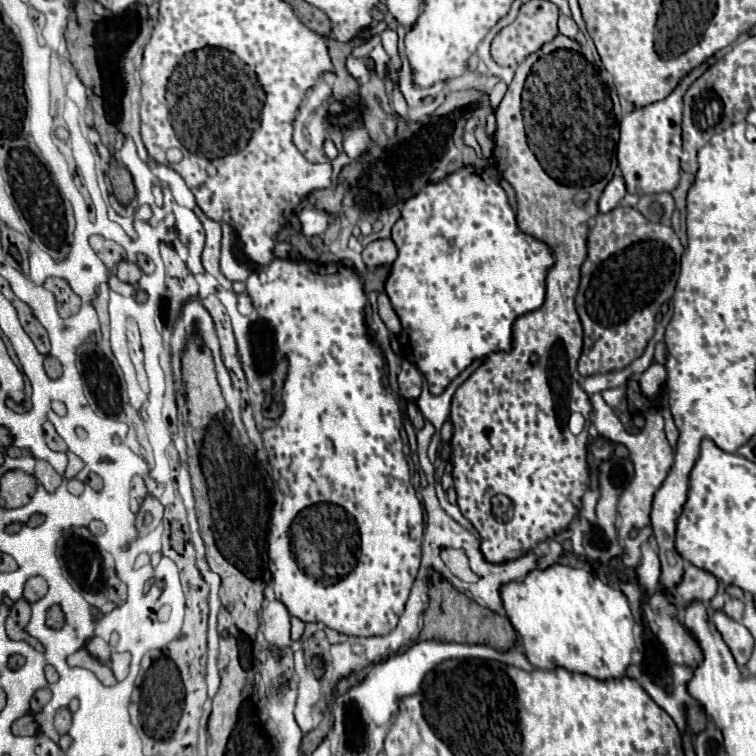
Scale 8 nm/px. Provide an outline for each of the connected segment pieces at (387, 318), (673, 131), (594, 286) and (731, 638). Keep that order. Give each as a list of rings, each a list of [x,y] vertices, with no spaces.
[[[385,292],[379,294],[379,316],[381,316],[381,320],[385,322],[385,326],[389,328],[391,334],[399,334],[401,324],[399,324],[399,318],[397,318],[397,314],[395,314],[395,310],[393,310]]]
[[[716,56],[708,59],[701,66],[693,69],[685,80],[677,84],[677,88],[659,102],[647,104],[643,108],[635,108],[623,118],[621,138],[617,144],[617,160],[623,172],[627,192],[643,196],[643,194],[659,194],[671,192],[679,184],[679,154],[681,154],[681,98],[688,90],[689,84],[699,78],[703,72],[716,61]]]
[[[617,206],[613,212],[599,214],[595,218],[595,226],[589,230],[587,246],[589,256],[581,266],[581,286],[575,296],[575,306],[585,332],[579,372],[583,376],[593,376],[621,370],[643,354],[647,342],[655,334],[655,316],[659,308],[667,304],[675,292],[683,246],[669,226],[649,222],[635,208],[629,206]]]
[[[715,612],[713,614],[713,622],[715,622],[717,630],[721,632],[725,644],[729,646],[733,658],[737,660],[737,664],[745,666],[749,656],[751,656],[751,650],[753,650],[751,632],[741,622],[729,620],[729,616],[725,616],[723,612]]]

